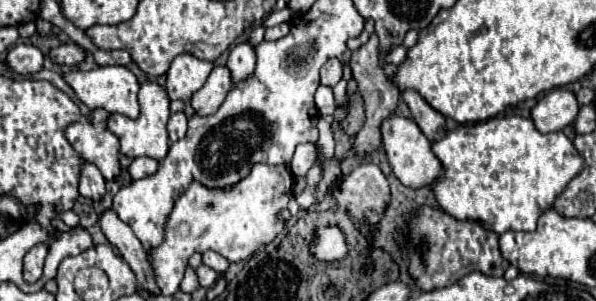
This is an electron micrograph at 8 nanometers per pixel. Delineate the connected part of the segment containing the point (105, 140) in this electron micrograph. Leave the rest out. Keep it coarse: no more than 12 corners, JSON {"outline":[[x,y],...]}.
{"outline":[[87,119],[65,131],[73,149],[107,181],[121,175],[121,145]]}

